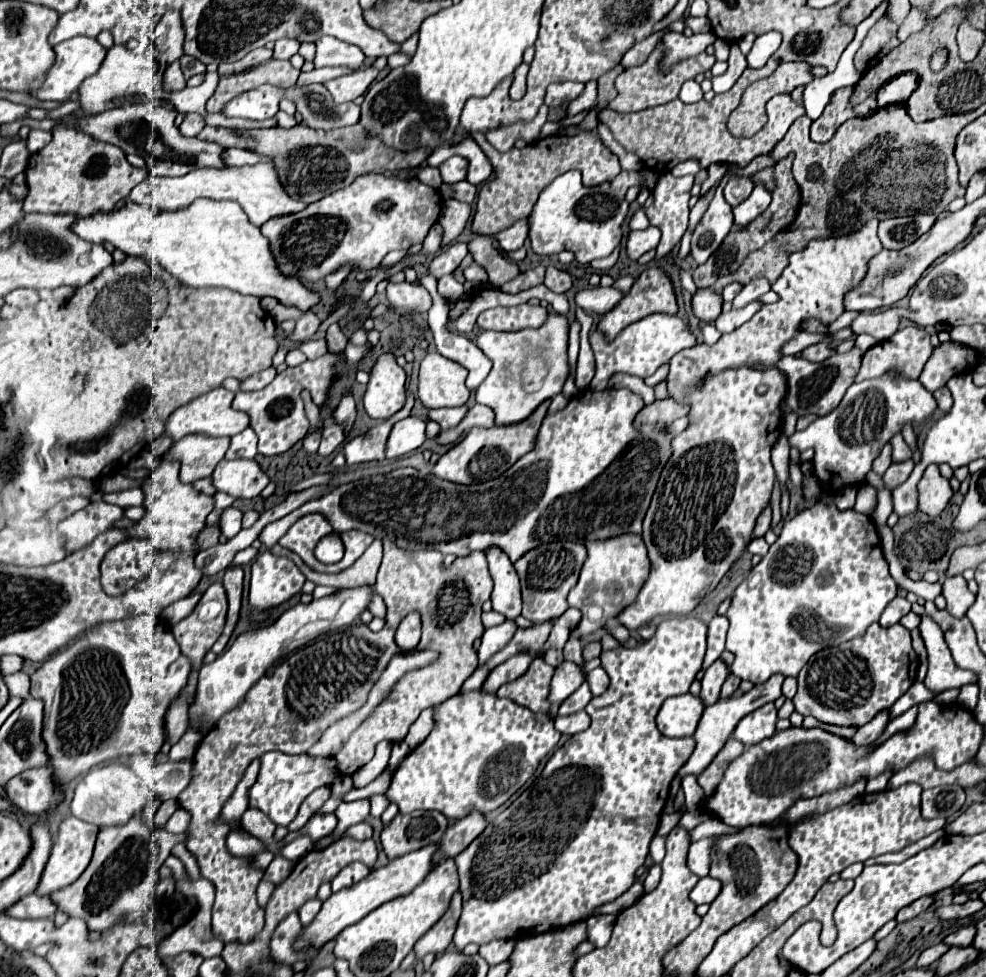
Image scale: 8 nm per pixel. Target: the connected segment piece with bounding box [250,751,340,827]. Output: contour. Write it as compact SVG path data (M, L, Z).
M270 751L260 757L260 773L250 789L250 807L260 809L276 825L288 825L302 801L318 787L332 785L338 779L338 771L332 757L308 757L308 755L284 755L280 751Z

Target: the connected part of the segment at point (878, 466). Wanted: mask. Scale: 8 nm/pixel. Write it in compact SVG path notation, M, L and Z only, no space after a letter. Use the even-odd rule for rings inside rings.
M888 443L888 445L884 445L882 453L876 457L876 461L872 465L872 471L878 473L878 475L882 475L890 467L890 463L892 463L892 445Z

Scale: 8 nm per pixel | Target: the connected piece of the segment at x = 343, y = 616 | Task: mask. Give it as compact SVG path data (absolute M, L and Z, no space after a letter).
M358 587L358 589L342 589L334 595L328 595L324 599L314 599L308 605L294 605L288 611L284 611L278 621L274 621L268 627L258 627L252 631L246 631L240 635L232 647L228 647L222 655L218 655L212 663L202 665L198 675L198 687L196 687L196 699L190 707L190 719L192 721L204 721L208 727L212 727L226 711L234 709L242 703L248 689L286 653L296 651L298 647L310 643L320 633L348 627L352 625L362 611L368 607L372 587Z

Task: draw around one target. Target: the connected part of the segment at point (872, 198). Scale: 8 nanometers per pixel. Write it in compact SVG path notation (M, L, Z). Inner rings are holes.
M886 107L870 117L846 121L824 145L810 141L810 119L800 116L770 157L778 159L788 153L794 153L792 175L800 187L800 207L794 223L762 249L750 253L738 271L718 279L714 291L720 293L730 283L746 285L754 277L766 277L774 283L788 265L788 255L802 249L802 239L852 233L872 217L912 215L918 211L916 201L928 201L928 211L938 213L952 199L964 195L964 187L958 183L956 159L946 155L946 147L886 147Z

